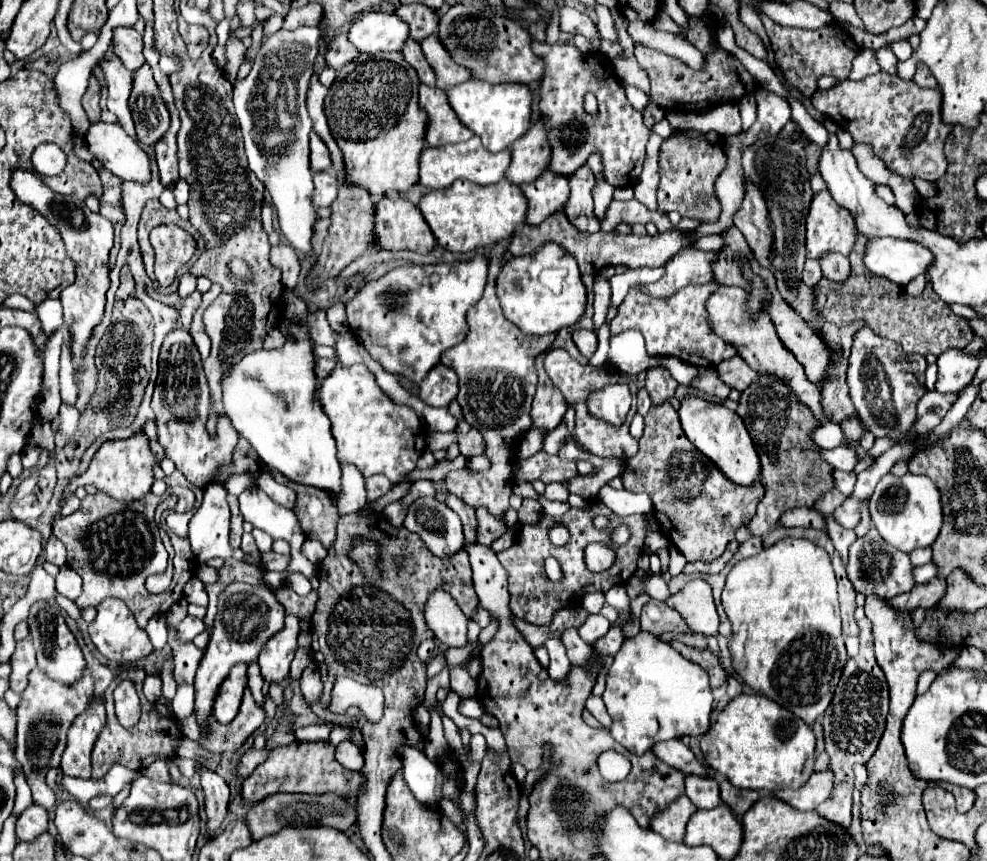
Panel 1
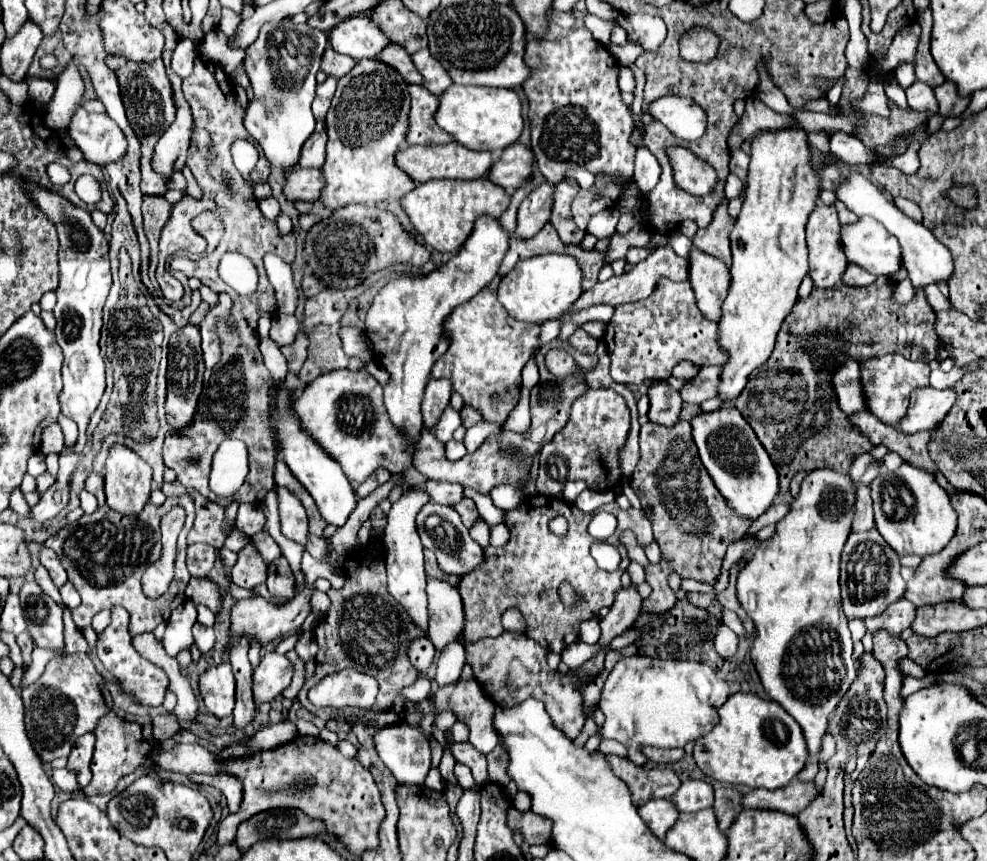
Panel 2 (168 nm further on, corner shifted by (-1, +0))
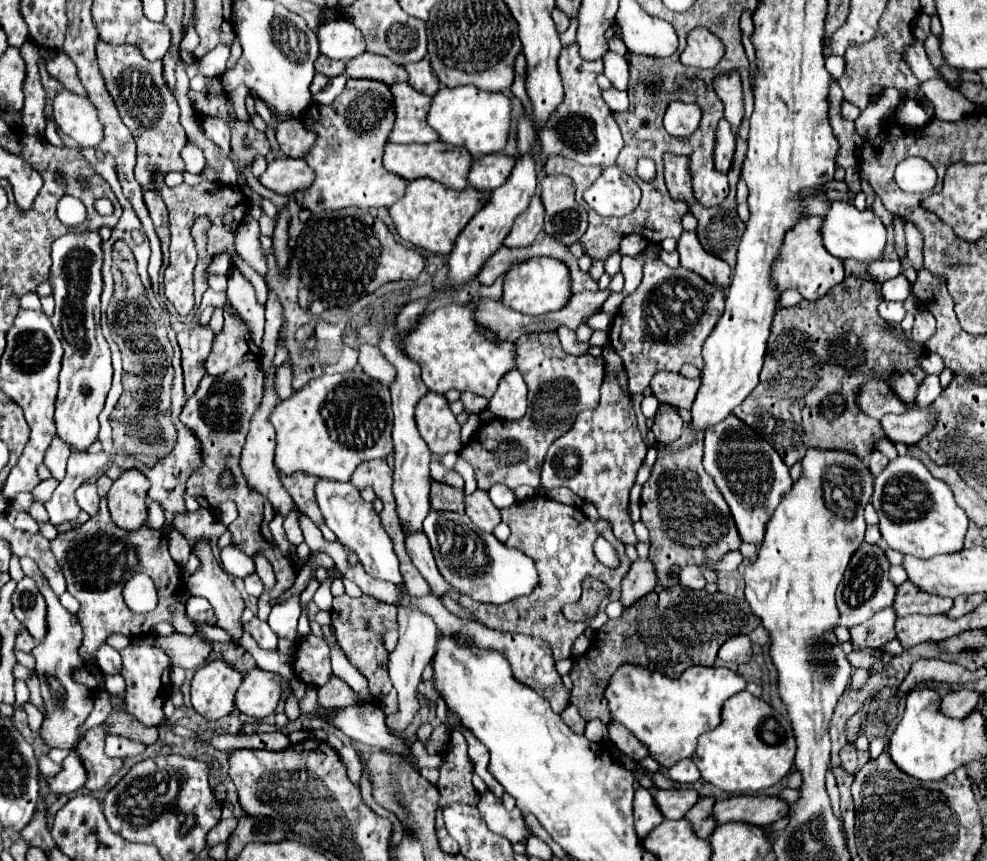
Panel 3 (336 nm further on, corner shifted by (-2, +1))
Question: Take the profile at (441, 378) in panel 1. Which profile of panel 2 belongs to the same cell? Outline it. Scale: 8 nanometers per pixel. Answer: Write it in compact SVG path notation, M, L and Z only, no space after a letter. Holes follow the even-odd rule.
M432 378L428 382L426 394L424 394L424 400L422 400L424 426L432 428L436 424L438 416L450 404L450 396L452 396L452 384L446 378Z

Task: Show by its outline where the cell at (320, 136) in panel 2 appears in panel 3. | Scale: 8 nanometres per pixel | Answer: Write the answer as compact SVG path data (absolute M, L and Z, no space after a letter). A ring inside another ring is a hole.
M285 121L277 125L277 141L281 151L287 157L301 157L303 153L307 153L313 143L315 143L315 135L307 129L303 129L301 121Z

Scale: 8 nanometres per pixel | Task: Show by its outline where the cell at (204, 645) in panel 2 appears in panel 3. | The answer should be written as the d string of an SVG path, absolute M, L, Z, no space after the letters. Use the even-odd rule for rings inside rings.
M101 499L99 513L91 517L85 525L71 529L67 533L59 533L59 537L51 543L53 553L61 565L61 571L67 581L67 591L79 601L77 617L83 627L83 645L79 649L79 655L83 661L95 661L97 649L107 641L111 633L125 633L143 637L153 631L153 627L161 621L171 621L175 629L183 635L193 635L195 629L185 615L183 605L177 603L175 593L183 587L183 579L179 575L177 563L171 559L167 547L169 547L169 533L167 531L151 531L145 525L139 531L127 533L123 529L117 529L117 525L111 521L111 515L107 511L107 501ZM143 571L147 573L157 587L159 593L159 605L153 613L137 615L125 607L125 601L121 597L121 589L131 577L131 573ZM175 605L177 613L169 615L167 607Z

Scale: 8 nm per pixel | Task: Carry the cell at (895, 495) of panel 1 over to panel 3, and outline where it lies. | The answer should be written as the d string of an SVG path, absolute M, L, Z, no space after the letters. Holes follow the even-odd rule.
M903 455L889 461L889 465L875 479L875 493L871 503L879 515L881 535L891 549L897 549L905 555L913 555L919 559L931 559L935 555L951 555L963 549L963 541L969 525L967 513L955 503L951 489L941 479L935 479L931 471L917 457Z

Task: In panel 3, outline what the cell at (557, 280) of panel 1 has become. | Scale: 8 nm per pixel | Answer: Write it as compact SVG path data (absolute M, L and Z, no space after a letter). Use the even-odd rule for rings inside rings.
M533 257L529 261L523 261L521 265L513 265L513 269L505 273L503 303L519 313L541 315L541 313L557 311L569 301L569 297L571 297L569 269L553 257Z

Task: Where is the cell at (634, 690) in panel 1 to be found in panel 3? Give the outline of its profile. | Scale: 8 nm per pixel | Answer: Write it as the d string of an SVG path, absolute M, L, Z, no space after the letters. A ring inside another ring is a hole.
M623 665L611 677L605 697L609 701L611 719L625 725L647 745L647 751L659 765L671 767L695 753L697 737L719 725L723 701L743 691L745 685L747 681L727 667L693 665L693 669L685 669L677 679L671 679L639 665Z

